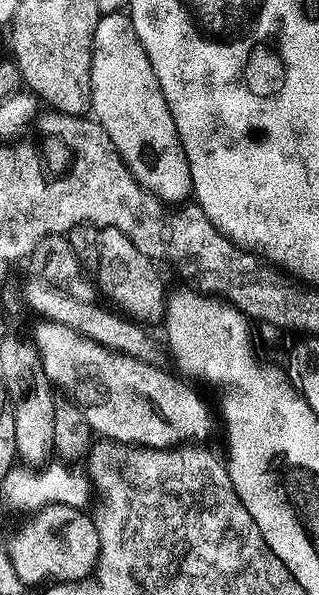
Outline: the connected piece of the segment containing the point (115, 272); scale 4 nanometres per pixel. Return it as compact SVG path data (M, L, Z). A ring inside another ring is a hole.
M101 228L100 233L100 261L94 269L94 280L98 285L99 291L104 292L116 304L121 304L130 312L134 312L141 321L160 320L166 316L169 289L164 289L164 280L160 277L161 269L157 261L146 258L122 230L113 228ZM144 319L144 320L143 320Z

